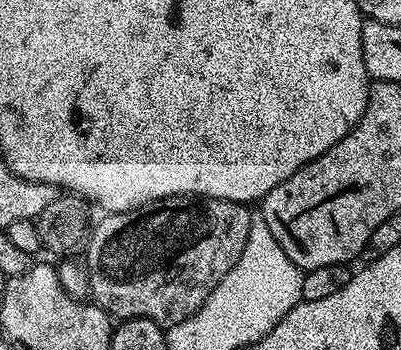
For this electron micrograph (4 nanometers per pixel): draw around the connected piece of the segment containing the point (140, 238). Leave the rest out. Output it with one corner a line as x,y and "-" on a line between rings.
172,195
170,199
154,199
152,203
144,203
130,211
102,214
102,219
97,219
92,228
88,248
83,255
92,302
117,321
150,319
165,329
187,321
239,261
254,218
249,211
246,204
226,199

